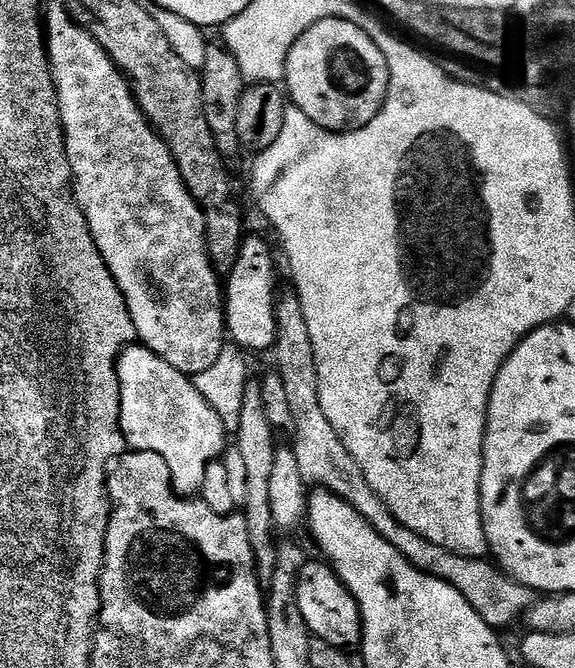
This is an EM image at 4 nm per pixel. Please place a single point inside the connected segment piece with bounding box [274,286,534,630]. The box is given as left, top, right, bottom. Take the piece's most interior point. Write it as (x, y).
(499, 599)

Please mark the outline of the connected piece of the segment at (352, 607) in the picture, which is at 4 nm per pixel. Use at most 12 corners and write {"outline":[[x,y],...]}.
{"outline":[[309,559],[298,610],[315,639],[361,647],[354,594],[331,564]]}

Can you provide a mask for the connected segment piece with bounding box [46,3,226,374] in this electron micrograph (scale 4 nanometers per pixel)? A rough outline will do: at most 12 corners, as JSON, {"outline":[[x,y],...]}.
{"outline":[[63,3],[46,43],[76,201],[139,343],[225,346],[204,211]]}

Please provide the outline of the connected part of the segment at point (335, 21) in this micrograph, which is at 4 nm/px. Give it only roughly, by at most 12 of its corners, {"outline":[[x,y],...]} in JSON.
{"outline":[[322,18],[283,83],[328,132],[384,107],[388,63],[366,29]]}

